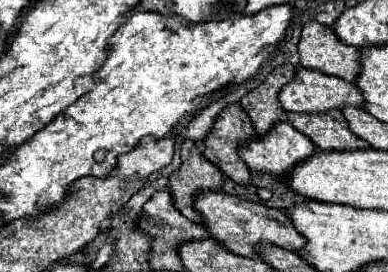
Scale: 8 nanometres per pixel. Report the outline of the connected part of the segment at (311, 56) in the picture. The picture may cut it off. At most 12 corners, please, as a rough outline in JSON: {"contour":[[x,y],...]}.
{"contour":[[315,20],[297,48],[305,68],[355,82],[359,48]]}

